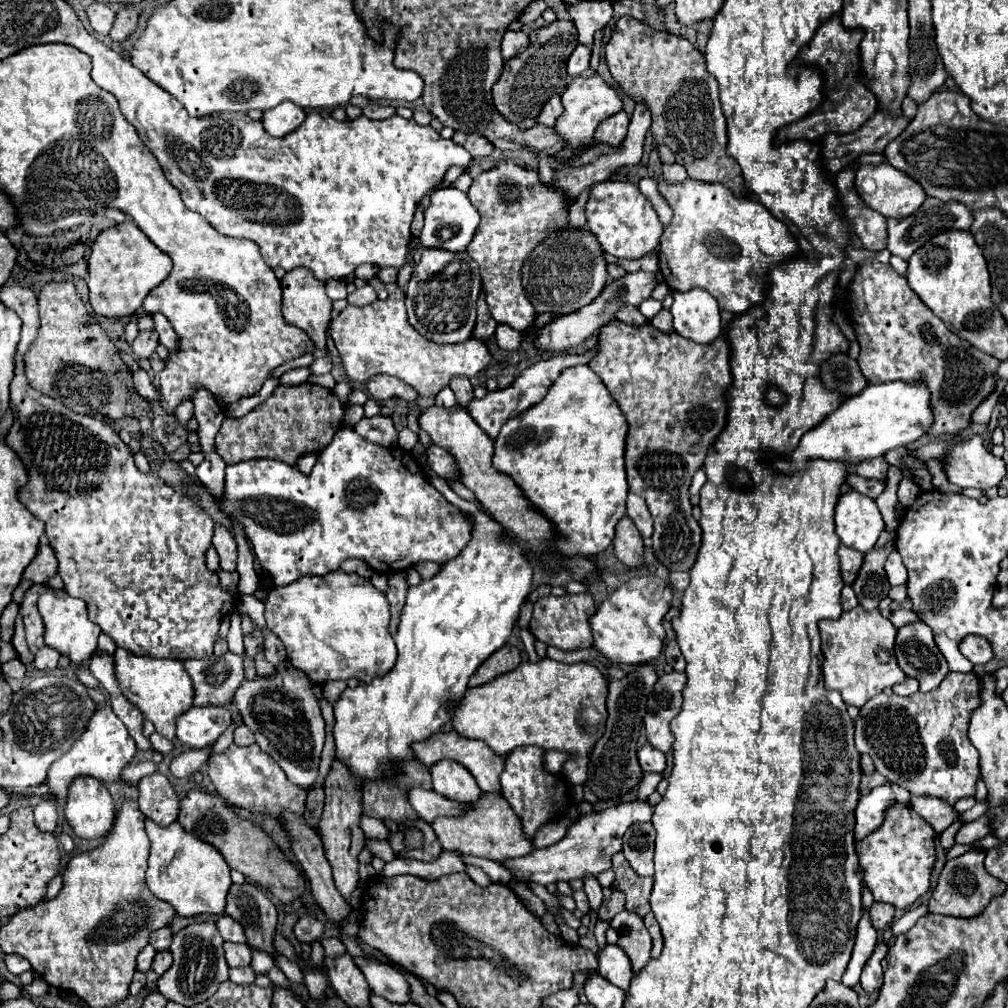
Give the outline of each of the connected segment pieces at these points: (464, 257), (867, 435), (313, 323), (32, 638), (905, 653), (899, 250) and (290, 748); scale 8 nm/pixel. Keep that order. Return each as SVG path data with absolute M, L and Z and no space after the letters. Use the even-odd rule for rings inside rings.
M423 249L421 261L413 267L411 281L407 283L407 315L409 323L433 343L459 343L467 341L473 335L475 315L477 315L477 297L481 287L481 275L477 263L469 257L467 251L449 253L445 249Z
M889 381L881 385L867 385L863 393L847 399L839 409L835 409L825 421L807 431L799 447L791 453L777 459L773 467L781 473L793 473L805 469L807 459L839 459L849 465L857 465L863 459L885 455L889 449L907 447L909 443L923 437L933 425L931 413L931 393L923 383L905 383Z
M293 269L281 279L281 285L283 285L283 317L285 317L285 321L289 325L303 329L311 337L311 341L317 349L325 349L325 345L327 345L325 333L327 333L327 325L331 321L333 301L327 297L323 283L317 277L313 277L311 271L307 273L307 269Z
M31 585L27 589L27 593L19 605L19 615L15 621L15 635L13 635L11 643L17 649L19 659L25 665L33 663L37 649L41 649L45 645L45 639L43 639L45 625L43 625L39 609L37 609L37 599L39 599L41 591L43 591L43 585ZM23 633L25 633L27 649L23 649Z
M923 621L897 629L895 657L901 671L919 681L923 693L937 689L949 673L949 665L933 641L933 631Z
M929 197L911 217L905 219L887 219L887 249L897 257L911 257L925 241L929 241L933 235L945 231L945 229L969 229L973 223L973 213L965 209L959 201L937 201Z
M281 663L275 677L245 681L233 695L233 705L243 719L243 725L253 731L261 751L285 771L289 781L309 789L317 779L321 749L325 743L325 721L321 717L319 701L313 693L313 683L309 683L309 677L305 677L305 673L293 665Z

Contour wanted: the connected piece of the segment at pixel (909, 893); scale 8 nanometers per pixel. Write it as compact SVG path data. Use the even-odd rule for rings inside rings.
M891 805L883 825L863 841L857 841L855 849L863 869L863 881L871 889L875 901L891 903L897 909L909 909L925 891L929 891L935 861L933 829L907 805Z

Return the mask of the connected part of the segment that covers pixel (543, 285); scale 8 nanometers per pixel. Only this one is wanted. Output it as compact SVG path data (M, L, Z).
M571 225L551 231L549 237L525 259L525 265L521 265L521 283L525 285L525 295L533 301L537 315L567 315L589 305L603 289L605 279L607 261L599 241L591 231Z

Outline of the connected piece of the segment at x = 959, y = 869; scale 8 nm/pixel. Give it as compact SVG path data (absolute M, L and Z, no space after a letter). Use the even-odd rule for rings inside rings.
M971 849L963 853L961 857L947 861L939 875L937 887L931 893L929 911L939 913L939 915L953 915L953 917L975 917L987 907L991 897L1001 895L1007 889L1007 885L1003 881L997 881L993 875L985 871L983 859L985 859L983 851Z

